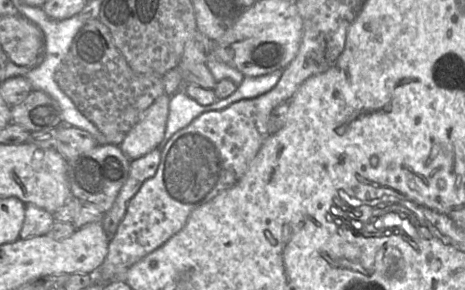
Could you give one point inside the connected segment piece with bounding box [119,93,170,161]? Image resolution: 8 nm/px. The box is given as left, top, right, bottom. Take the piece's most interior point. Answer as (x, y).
(147, 134)

